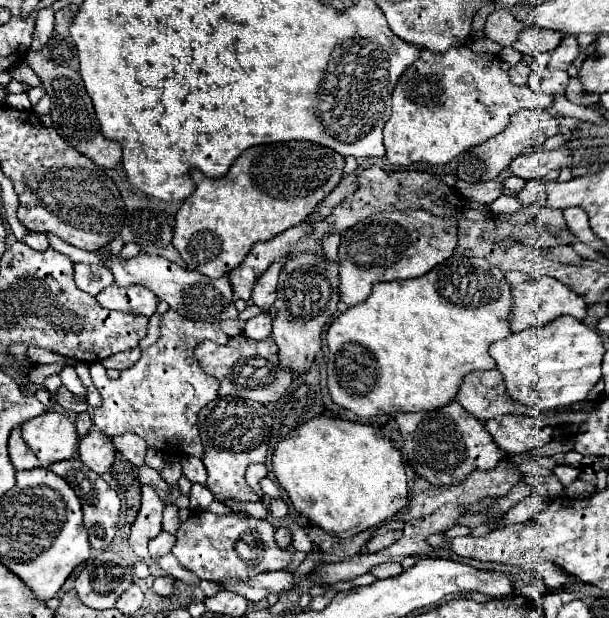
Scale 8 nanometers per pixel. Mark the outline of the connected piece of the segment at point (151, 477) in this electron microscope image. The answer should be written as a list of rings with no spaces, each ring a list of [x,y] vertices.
[[[143,464],[143,466],[139,468],[139,482],[141,482],[141,484],[149,484],[149,486],[153,486],[161,498],[165,498],[165,496],[169,494],[169,486],[167,486],[167,482],[159,476],[157,470],[149,468],[147,464]]]

